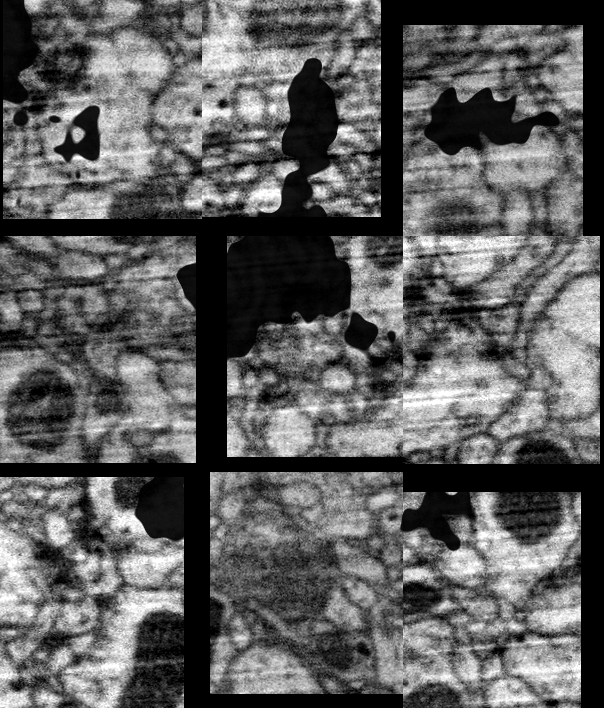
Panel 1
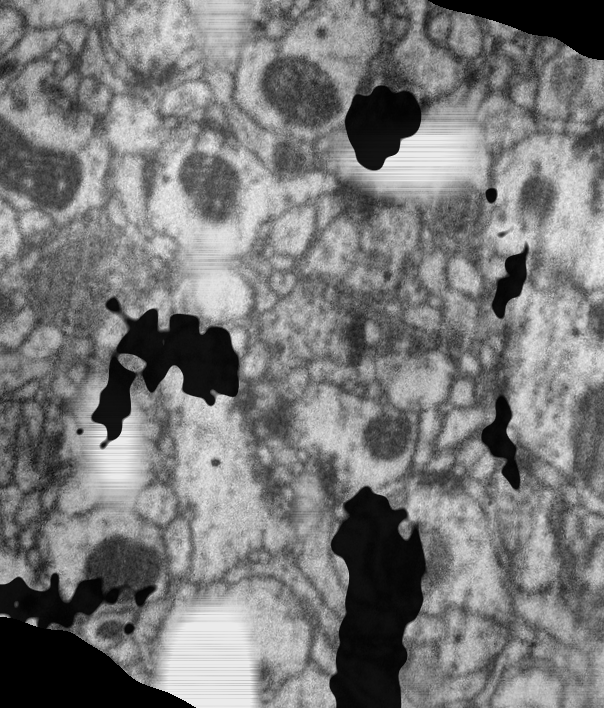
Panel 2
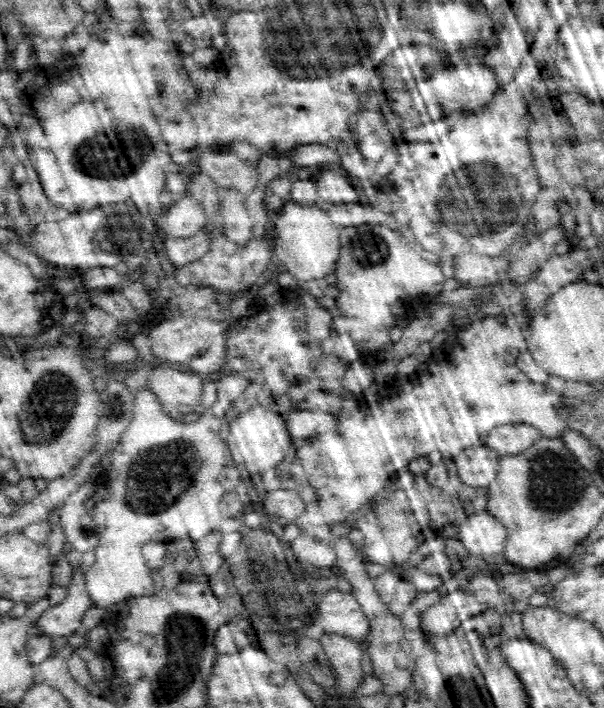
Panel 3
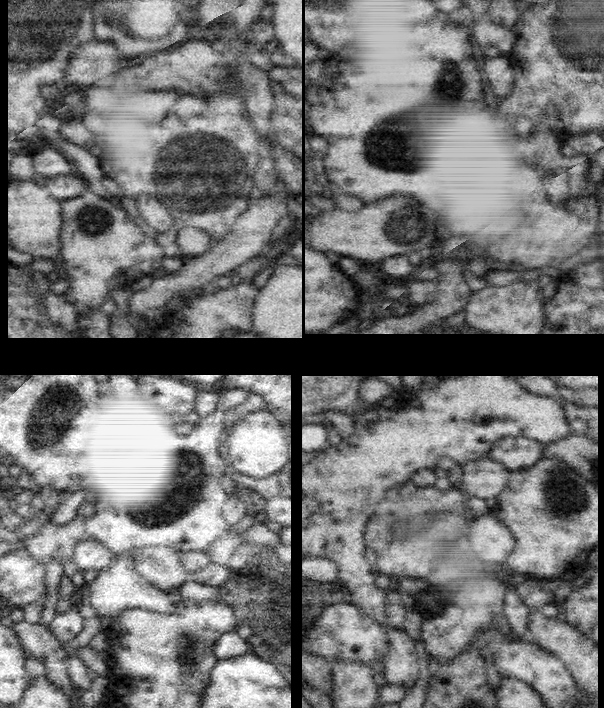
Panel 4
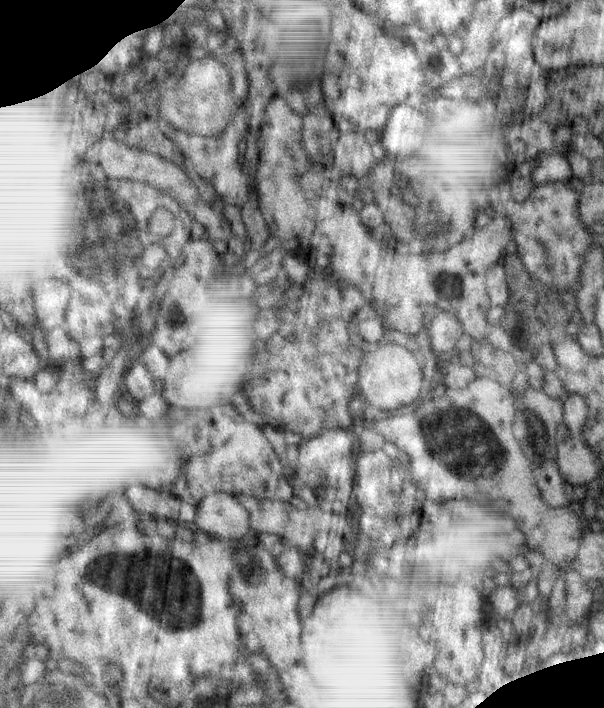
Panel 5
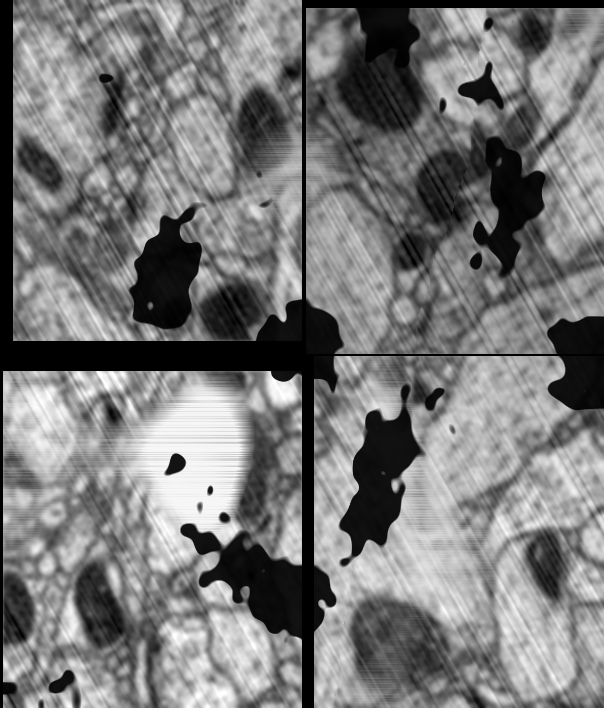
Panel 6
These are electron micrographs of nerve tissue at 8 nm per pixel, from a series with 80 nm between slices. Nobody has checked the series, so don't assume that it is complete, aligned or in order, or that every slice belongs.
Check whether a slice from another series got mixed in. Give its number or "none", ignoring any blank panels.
6

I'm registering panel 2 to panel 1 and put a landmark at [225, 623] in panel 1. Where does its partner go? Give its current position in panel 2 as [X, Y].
[43, 210]

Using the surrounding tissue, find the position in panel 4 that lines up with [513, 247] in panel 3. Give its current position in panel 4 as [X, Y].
[233, 221]

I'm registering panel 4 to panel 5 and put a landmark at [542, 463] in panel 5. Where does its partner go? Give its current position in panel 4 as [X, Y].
[126, 558]

